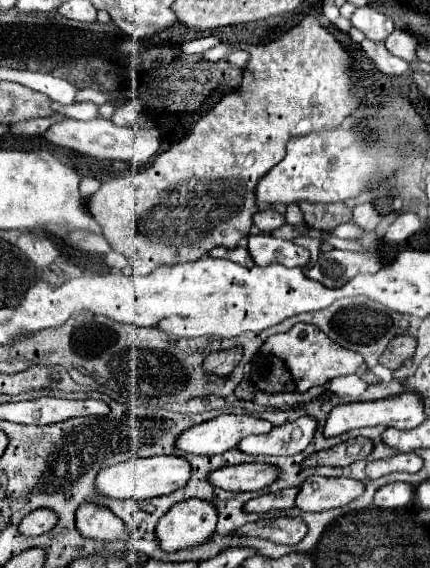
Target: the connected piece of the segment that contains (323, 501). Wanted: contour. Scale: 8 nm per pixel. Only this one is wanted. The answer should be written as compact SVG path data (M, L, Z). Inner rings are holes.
M315 475L301 485L301 491L295 497L295 507L311 513L345 507L355 497L359 497L363 489L365 485L355 479L345 479L345 477L327 479L327 477Z

